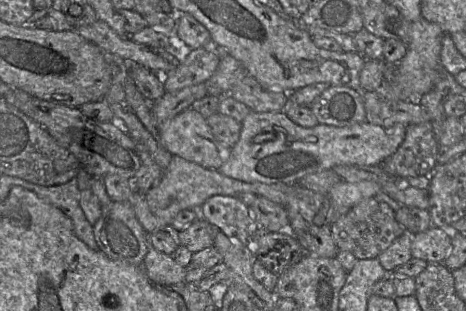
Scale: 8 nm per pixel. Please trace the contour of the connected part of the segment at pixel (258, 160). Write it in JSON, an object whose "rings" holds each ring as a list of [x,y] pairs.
{"rings":[[[251,110],[241,123],[240,139],[232,148],[228,160],[218,170],[234,179],[266,184],[295,185],[308,174],[337,165],[381,165],[398,149],[406,133],[406,126],[402,123],[382,127],[368,121],[346,127],[320,123],[314,127],[304,127],[295,123],[284,110]]]}

